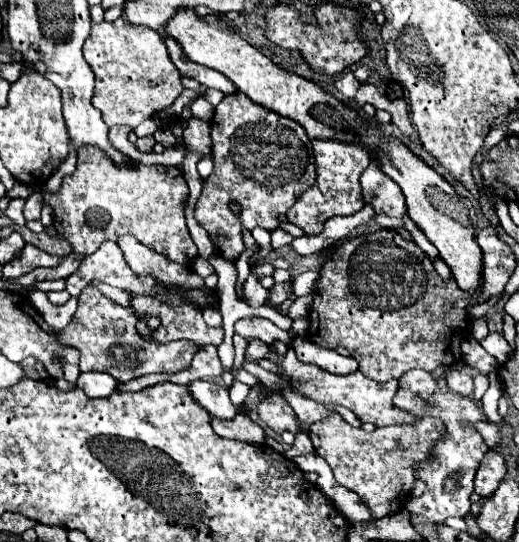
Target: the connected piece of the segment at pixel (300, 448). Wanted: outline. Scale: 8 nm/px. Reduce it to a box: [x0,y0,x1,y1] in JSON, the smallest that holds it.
[285,432,313,458]

